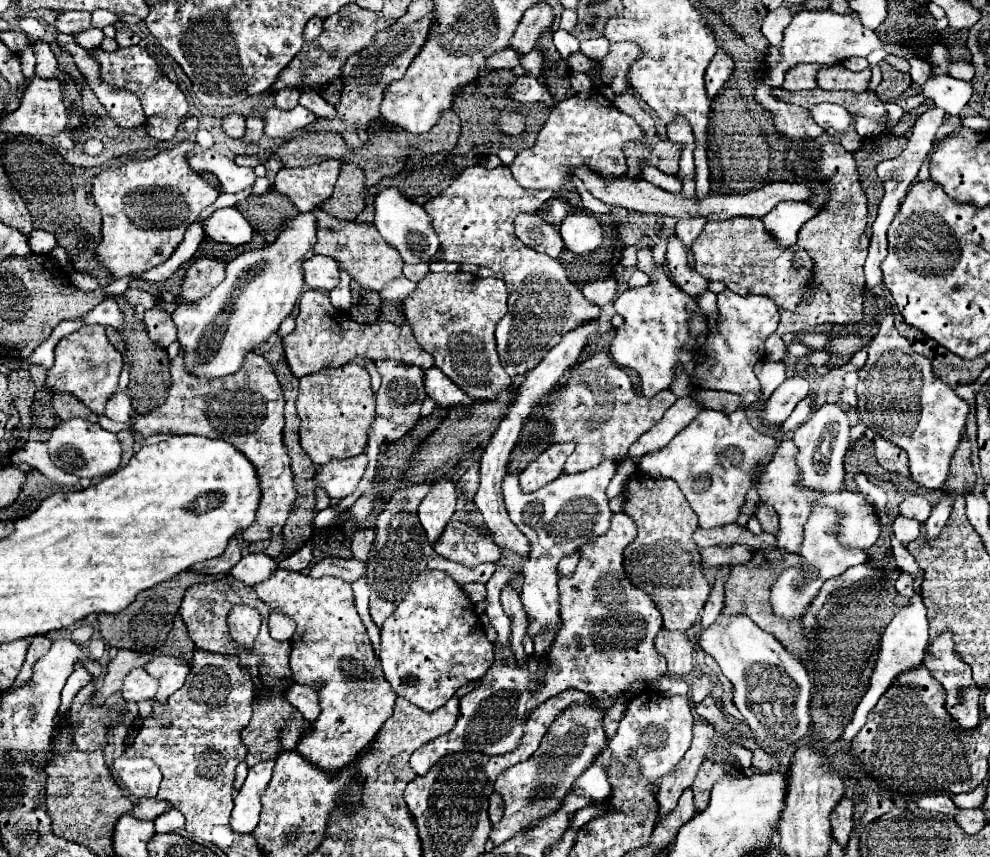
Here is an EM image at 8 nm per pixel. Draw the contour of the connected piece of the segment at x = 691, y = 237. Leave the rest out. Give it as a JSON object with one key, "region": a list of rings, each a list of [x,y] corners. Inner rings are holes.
{"region":[[[700,216],[688,218],[688,220],[680,220],[676,226],[676,236],[680,238],[680,242],[684,244],[684,248],[688,250],[688,266],[694,268],[694,254],[692,254],[692,244],[696,240],[696,236],[702,234],[706,220],[700,220]]]}

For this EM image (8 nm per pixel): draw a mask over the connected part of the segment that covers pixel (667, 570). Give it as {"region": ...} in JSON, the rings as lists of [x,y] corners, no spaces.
{"region":[[[636,470],[626,482],[622,494],[624,514],[628,514],[638,526],[636,540],[624,552],[624,570],[632,584],[640,586],[656,600],[666,630],[688,632],[696,624],[698,614],[710,596],[708,580],[702,574],[698,546],[692,542],[698,518],[678,484],[670,478],[656,480]]]}

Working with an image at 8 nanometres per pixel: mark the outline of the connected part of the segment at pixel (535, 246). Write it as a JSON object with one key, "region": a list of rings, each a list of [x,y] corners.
{"region":[[[520,214],[516,218],[516,236],[520,242],[536,252],[544,252],[550,258],[558,258],[564,250],[564,240],[560,232],[546,224],[538,214]]]}

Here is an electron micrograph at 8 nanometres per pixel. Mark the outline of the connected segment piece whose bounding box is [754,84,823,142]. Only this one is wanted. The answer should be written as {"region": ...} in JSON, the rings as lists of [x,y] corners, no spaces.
{"region":[[[766,84],[756,86],[754,100],[774,116],[774,126],[780,136],[786,136],[794,142],[807,138],[816,138],[823,130],[810,118],[807,109],[794,104],[780,104],[780,100],[772,100],[770,88]]]}

